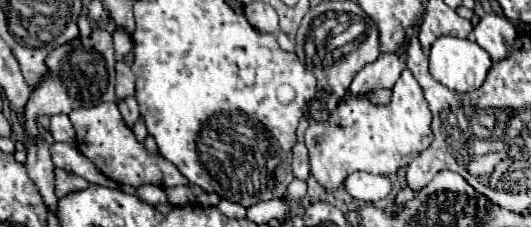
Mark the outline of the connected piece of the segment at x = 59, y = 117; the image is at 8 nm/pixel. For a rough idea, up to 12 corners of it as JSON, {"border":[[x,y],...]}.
{"border":[[66,114],[50,120],[55,142],[76,144],[76,134]]}

